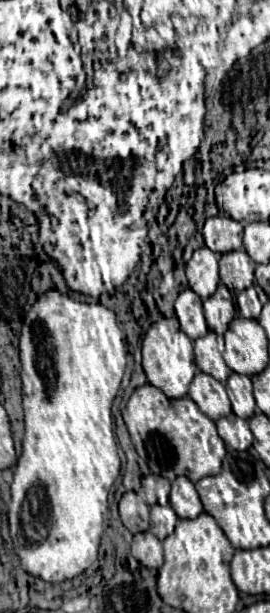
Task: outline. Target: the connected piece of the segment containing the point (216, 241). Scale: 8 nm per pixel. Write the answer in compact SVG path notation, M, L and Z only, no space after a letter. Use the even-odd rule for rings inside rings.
M231 216L207 218L203 238L205 244L217 254L239 250L243 244L243 222L235 222Z

